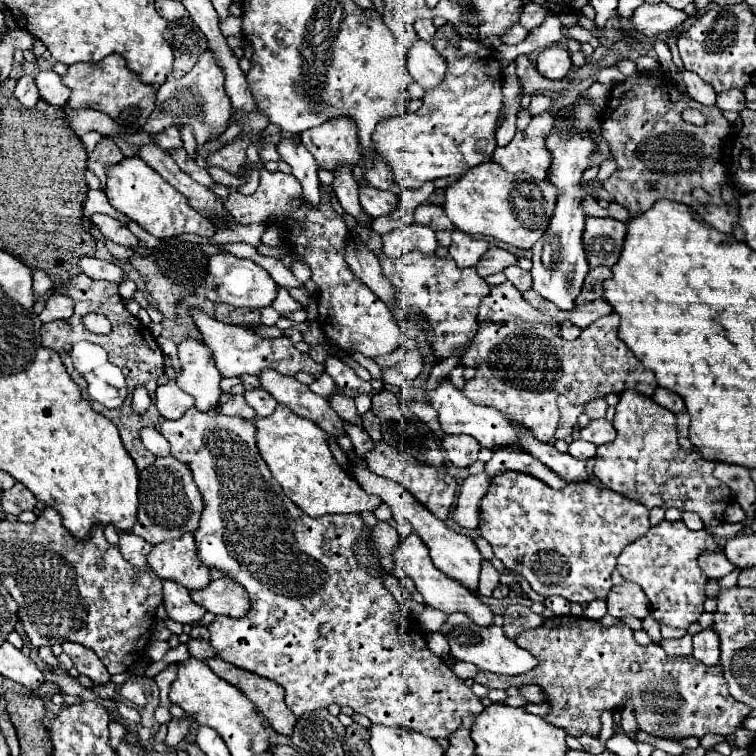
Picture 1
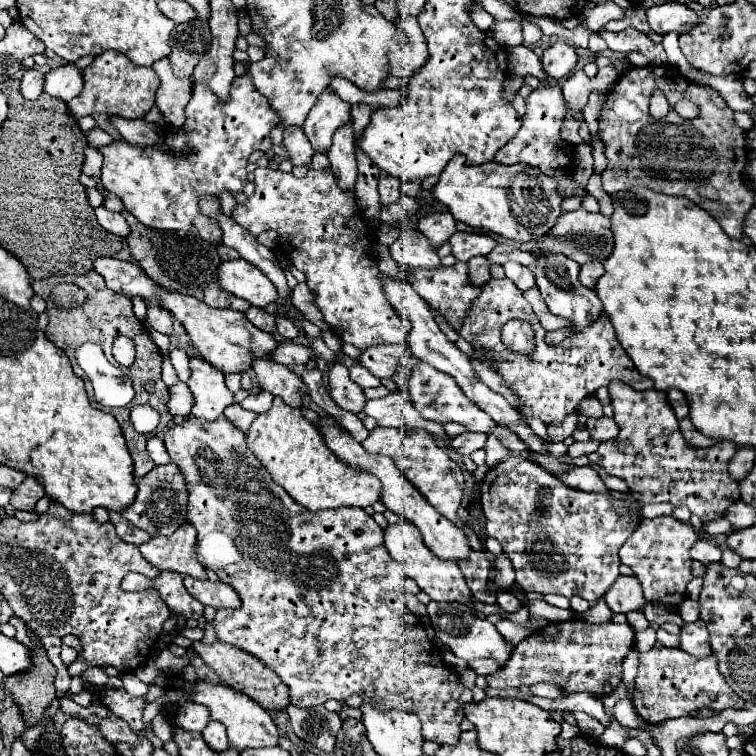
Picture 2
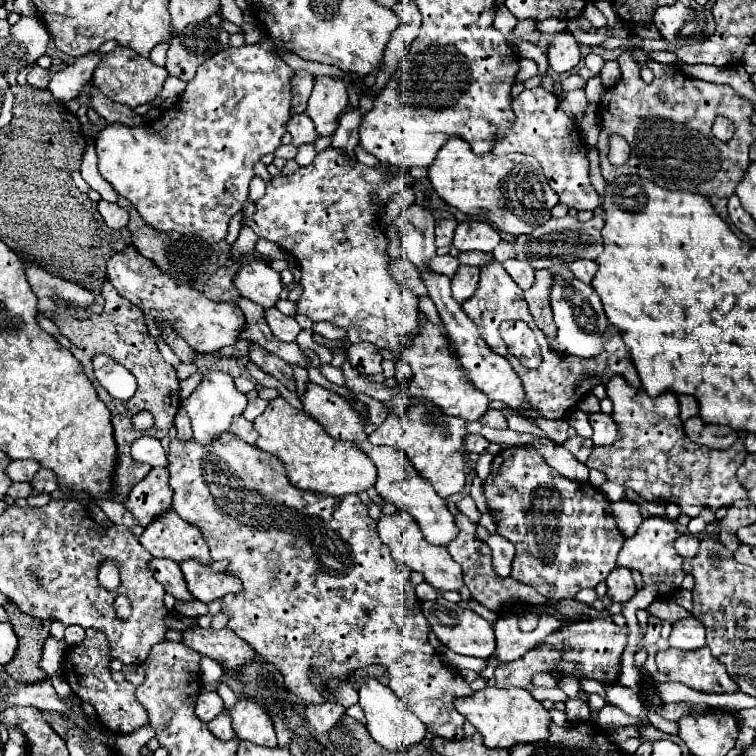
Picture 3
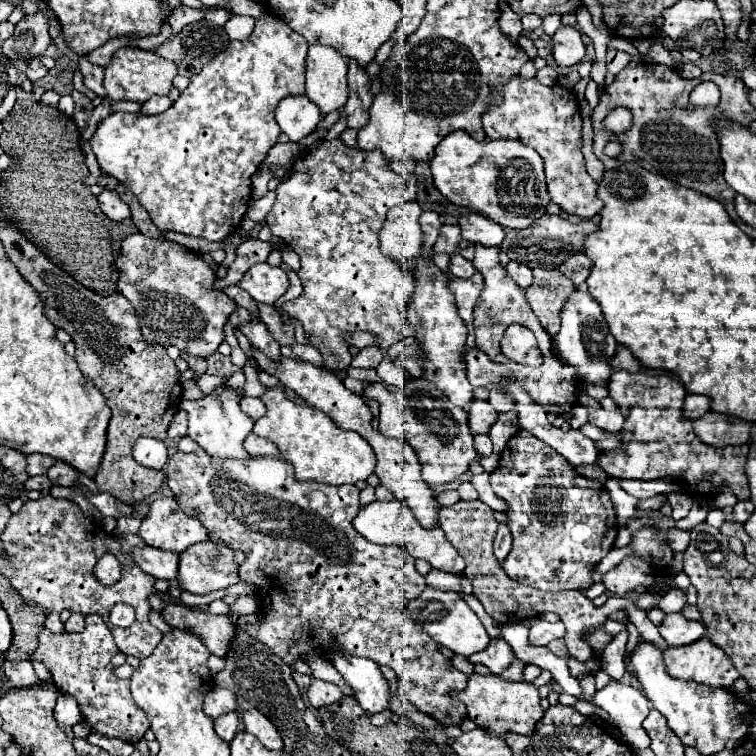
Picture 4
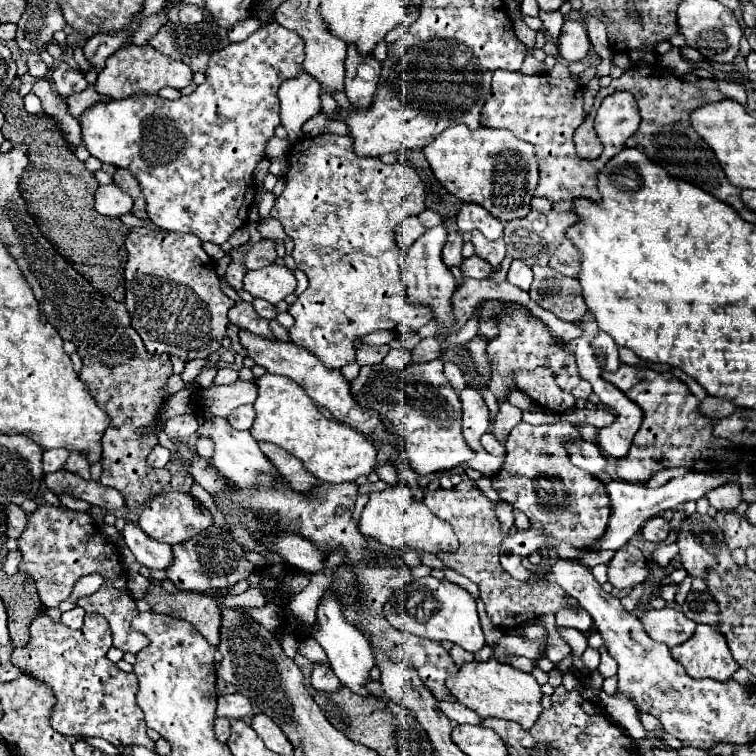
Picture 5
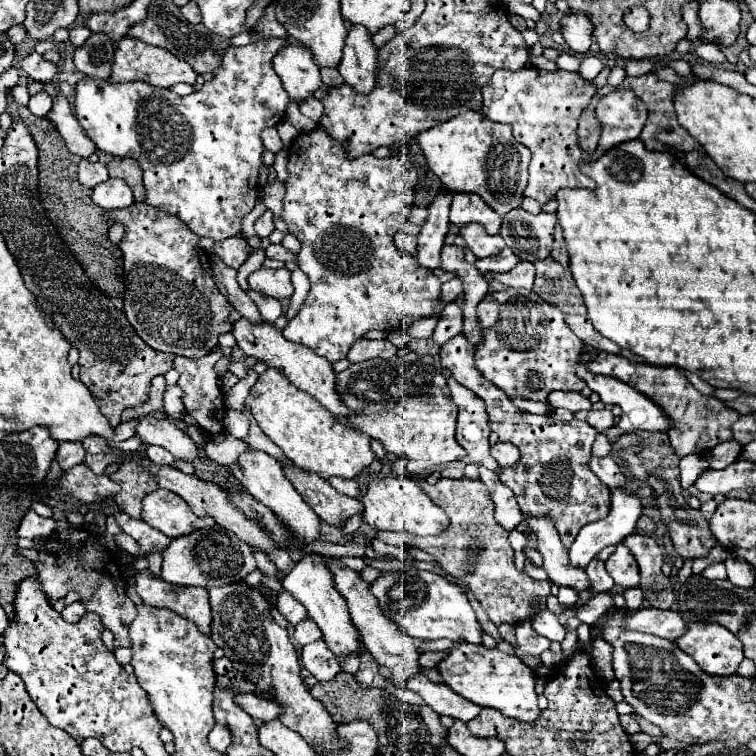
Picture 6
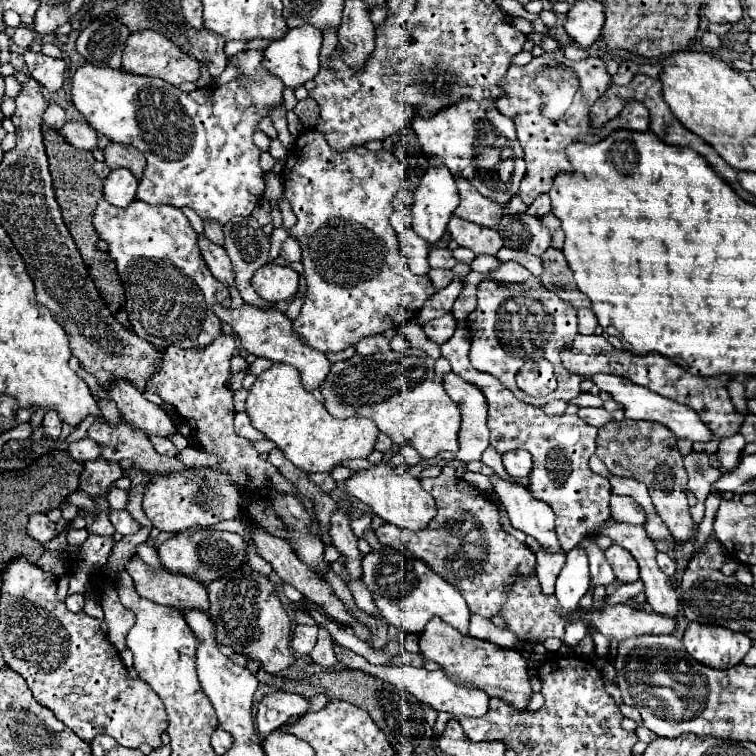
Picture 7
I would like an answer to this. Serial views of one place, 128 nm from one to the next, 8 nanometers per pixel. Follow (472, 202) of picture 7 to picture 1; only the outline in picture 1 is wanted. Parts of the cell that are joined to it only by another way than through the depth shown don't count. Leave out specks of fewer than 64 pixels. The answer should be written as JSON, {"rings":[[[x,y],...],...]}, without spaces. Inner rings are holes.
{"rings":[[[454,230],[452,244],[448,250],[460,268],[468,268],[468,266],[474,266],[482,258],[482,254],[488,250],[488,242],[482,238],[468,236],[460,230]]]}

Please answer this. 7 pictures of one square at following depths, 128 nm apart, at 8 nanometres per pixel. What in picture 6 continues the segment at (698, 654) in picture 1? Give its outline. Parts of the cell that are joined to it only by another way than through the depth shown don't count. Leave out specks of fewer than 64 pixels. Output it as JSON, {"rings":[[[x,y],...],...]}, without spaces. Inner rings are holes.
{"rings":[[[648,606],[628,614],[628,620],[624,620],[624,624],[630,630],[654,634],[670,642],[678,640],[686,632],[686,622],[676,610],[658,610]]]}

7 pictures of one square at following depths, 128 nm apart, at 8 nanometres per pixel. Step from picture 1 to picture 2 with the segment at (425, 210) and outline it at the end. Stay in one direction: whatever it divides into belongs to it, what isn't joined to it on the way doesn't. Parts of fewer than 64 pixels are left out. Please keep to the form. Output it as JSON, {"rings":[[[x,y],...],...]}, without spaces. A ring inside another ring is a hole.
{"rings":[[[450,212],[428,214],[428,216],[420,218],[418,230],[438,248],[446,240],[450,240],[450,236],[456,232],[456,222],[454,222],[454,218],[452,218]]]}

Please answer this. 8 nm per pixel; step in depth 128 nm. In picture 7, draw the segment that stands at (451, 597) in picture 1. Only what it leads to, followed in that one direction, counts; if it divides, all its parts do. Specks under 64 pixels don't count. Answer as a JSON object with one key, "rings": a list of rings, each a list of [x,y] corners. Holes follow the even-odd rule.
{"rings":[[[380,462],[370,470],[360,470],[356,476],[346,480],[346,488],[356,500],[368,504],[368,508],[376,516],[380,516],[388,524],[396,524],[398,528],[408,528],[418,532],[420,528],[426,528],[436,516],[434,498],[420,486],[420,482],[408,472],[396,474],[394,466],[388,462]]]}

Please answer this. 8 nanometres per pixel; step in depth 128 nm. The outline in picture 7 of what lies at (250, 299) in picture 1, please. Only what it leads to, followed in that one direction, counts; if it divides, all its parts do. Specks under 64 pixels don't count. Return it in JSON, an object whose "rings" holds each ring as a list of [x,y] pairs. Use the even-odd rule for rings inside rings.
{"rings":[[[274,262],[258,268],[250,280],[254,290],[268,302],[292,300],[298,292],[298,274],[288,266],[278,266]]]}

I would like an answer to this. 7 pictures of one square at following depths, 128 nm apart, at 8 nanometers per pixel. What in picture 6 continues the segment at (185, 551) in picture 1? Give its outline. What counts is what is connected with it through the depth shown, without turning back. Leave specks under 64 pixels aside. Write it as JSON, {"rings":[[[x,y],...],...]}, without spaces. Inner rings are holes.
{"rings":[[[162,488],[154,490],[144,498],[142,520],[156,528],[158,532],[166,534],[168,538],[186,536],[192,530],[214,526],[214,520],[210,516],[208,518],[194,516],[190,506],[178,494],[172,494],[170,490]]]}

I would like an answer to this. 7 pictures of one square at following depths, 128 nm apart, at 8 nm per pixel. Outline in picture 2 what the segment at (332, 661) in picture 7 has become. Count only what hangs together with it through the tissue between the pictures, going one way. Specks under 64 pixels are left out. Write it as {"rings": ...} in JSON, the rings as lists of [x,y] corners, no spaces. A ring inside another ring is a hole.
{"rings":[[[288,706],[286,710],[290,716],[290,726],[300,740],[320,748],[322,752],[334,750],[336,734],[342,726],[342,720],[336,712],[328,712],[324,706],[316,708]]]}

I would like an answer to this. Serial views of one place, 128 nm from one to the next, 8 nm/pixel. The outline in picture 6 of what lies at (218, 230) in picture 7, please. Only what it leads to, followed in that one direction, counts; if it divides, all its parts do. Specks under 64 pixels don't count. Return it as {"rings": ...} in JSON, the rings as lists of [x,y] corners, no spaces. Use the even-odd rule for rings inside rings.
{"rings":[[[234,236],[226,242],[224,240],[216,242],[214,250],[222,258],[222,262],[230,268],[240,268],[246,262],[246,258],[252,254],[252,248],[240,236]]]}

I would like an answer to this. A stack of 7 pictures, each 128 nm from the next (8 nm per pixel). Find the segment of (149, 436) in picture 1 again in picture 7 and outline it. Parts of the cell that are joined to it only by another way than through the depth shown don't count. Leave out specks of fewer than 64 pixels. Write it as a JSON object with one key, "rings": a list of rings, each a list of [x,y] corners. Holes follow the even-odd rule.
{"rings":[[[152,436],[150,438],[154,450],[162,456],[176,456],[176,450],[174,450],[174,444],[168,440],[168,438],[158,438],[158,436]]]}

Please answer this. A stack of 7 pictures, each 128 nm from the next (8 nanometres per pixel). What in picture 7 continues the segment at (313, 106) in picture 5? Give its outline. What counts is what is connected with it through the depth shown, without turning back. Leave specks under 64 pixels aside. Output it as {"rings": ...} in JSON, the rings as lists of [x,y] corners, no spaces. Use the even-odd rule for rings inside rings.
{"rings":[[[306,24],[300,28],[292,28],[284,40],[274,40],[264,50],[264,66],[278,76],[288,88],[298,88],[320,70],[320,32]]]}

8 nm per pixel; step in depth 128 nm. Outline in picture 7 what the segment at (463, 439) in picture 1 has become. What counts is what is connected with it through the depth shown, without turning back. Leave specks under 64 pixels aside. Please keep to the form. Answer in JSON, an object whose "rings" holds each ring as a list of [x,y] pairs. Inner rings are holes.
{"rings":[[[524,450],[504,452],[502,462],[504,462],[506,470],[512,476],[518,476],[518,478],[526,478],[530,474],[530,470],[532,470],[532,456],[528,452],[524,452]]]}

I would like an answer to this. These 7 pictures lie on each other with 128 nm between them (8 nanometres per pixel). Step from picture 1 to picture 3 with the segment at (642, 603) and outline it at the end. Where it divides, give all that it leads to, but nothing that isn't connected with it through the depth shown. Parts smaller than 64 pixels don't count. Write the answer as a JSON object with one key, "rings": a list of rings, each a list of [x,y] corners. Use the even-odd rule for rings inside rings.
{"rings":[[[628,568],[612,570],[606,584],[608,584],[608,598],[612,602],[624,604],[636,594],[636,586],[634,586],[634,580],[632,580],[632,574]]]}

